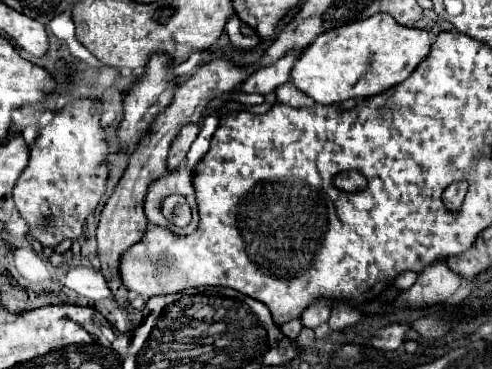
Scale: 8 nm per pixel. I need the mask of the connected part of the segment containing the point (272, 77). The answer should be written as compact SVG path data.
M288 51L282 59L278 59L276 63L272 65L266 65L266 67L260 67L254 75L250 75L242 89L246 93L260 93L260 95L266 95L270 91L274 91L276 87L284 85L288 79L290 79L290 71L298 59L302 51Z

